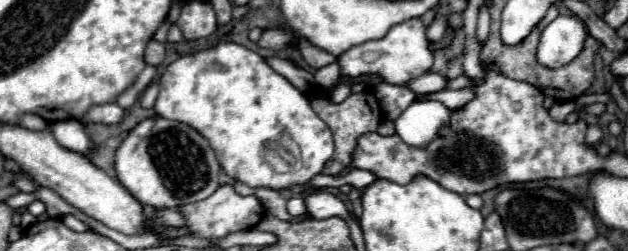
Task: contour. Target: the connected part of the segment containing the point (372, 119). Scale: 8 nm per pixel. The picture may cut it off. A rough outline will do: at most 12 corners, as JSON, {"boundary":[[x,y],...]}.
{"boundary":[[370,92],[334,104],[312,96],[314,112],[334,136],[322,174],[350,166],[356,138],[374,132],[382,110]]}

